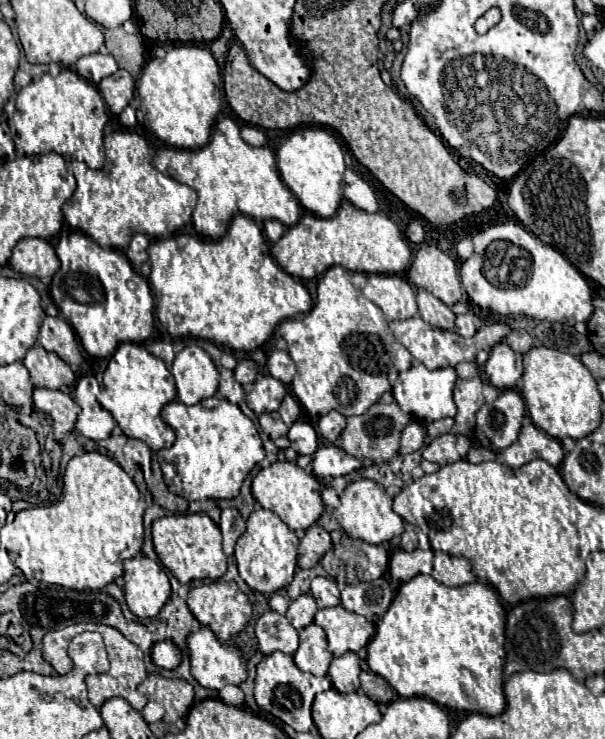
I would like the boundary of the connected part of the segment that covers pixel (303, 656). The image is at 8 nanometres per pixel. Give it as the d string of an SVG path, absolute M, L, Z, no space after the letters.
M314 623L302 629L300 647L294 653L294 663L298 665L298 669L322 677L328 673L330 661L332 661L332 653L328 651L324 629Z

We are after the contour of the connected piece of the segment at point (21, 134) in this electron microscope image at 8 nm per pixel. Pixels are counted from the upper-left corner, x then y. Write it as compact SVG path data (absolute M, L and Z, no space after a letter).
M62 69L58 77L42 75L32 79L30 85L18 91L15 101L16 112L9 120L14 132L13 141L18 155L42 155L58 153L70 159L84 161L90 169L100 169L104 165L104 145L102 133L108 121L106 103L100 97L96 85L80 79L72 69Z

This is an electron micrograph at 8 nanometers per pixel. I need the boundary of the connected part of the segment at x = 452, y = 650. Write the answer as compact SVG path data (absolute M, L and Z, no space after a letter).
M416 575L400 587L390 609L380 619L376 637L368 643L368 667L388 679L400 697L426 697L450 709L464 709L482 715L500 715L506 707L502 691L502 671L506 613L498 593L482 581L462 587L446 587L430 575Z

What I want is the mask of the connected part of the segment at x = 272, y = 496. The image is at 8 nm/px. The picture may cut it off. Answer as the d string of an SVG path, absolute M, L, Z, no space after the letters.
M276 461L270 467L262 469L252 481L252 495L264 507L274 511L292 531L304 531L318 521L324 511L324 503L320 497L320 483L314 475L306 473L292 461Z

